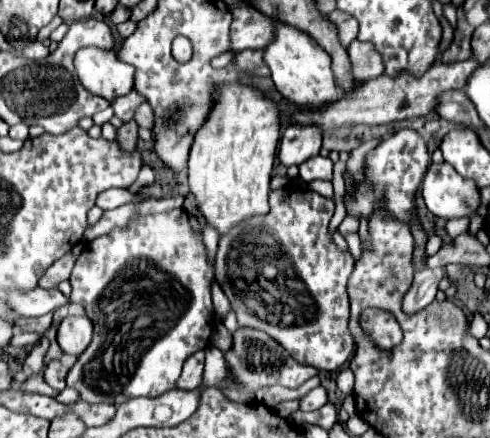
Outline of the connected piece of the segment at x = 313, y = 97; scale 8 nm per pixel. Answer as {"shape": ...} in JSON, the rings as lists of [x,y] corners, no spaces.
{"shape":[[[275,21],[275,39],[263,49],[263,61],[271,69],[271,79],[277,91],[295,105],[323,105],[337,97],[337,85],[331,71],[331,57],[301,29]]]}

